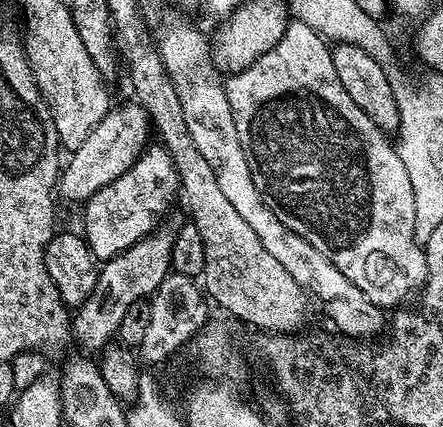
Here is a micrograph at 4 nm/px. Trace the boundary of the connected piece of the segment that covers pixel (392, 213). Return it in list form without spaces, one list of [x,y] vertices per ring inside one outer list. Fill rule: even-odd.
[[[299,21],[289,22],[284,36],[269,51],[263,51],[249,67],[237,70],[227,76],[226,86],[228,100],[238,125],[242,149],[246,153],[246,161],[250,165],[250,173],[254,177],[254,185],[258,185],[258,193],[265,205],[272,210],[274,217],[278,217],[278,221],[282,221],[282,225],[286,225],[286,229],[298,233],[310,245],[314,245],[314,249],[318,249],[318,253],[322,253],[322,257],[326,257],[326,261],[330,261],[338,269],[342,269],[342,273],[346,277],[350,277],[350,281],[354,281],[354,285],[358,285],[358,289],[362,289],[362,293],[366,293],[366,297],[370,297],[370,301],[374,305],[378,305],[382,309],[389,309],[388,307],[396,309],[403,304],[400,302],[411,291],[412,294],[419,292],[426,281],[426,257],[422,243],[416,239],[415,235],[414,192],[413,186],[410,185],[409,174],[399,157],[393,140],[385,132],[380,131],[378,125],[374,125],[374,121],[370,121],[370,117],[366,117],[366,113],[362,113],[362,109],[358,109],[358,105],[354,105],[350,93],[346,93],[346,89],[338,77],[338,72],[334,69],[332,47],[325,39],[317,31],[310,29],[310,25]]]

